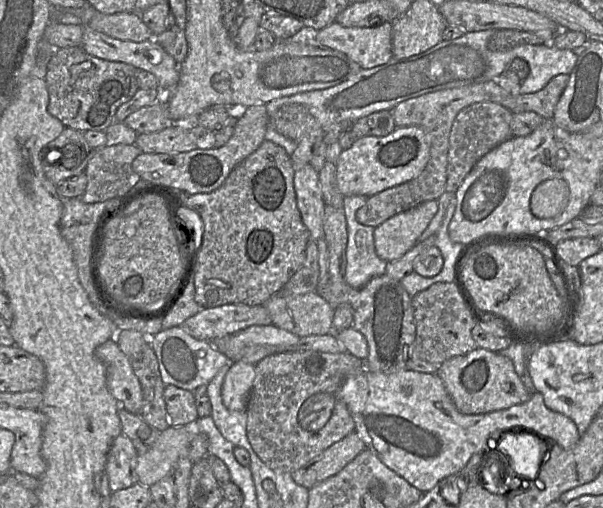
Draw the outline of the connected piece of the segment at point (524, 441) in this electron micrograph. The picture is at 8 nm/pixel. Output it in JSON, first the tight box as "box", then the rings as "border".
{"box":[499,433,546,477],"border":[[[505,433],[499,442],[501,453],[520,477],[523,467],[542,462],[546,453],[542,453],[541,445],[544,445],[541,439],[526,434]]]}

